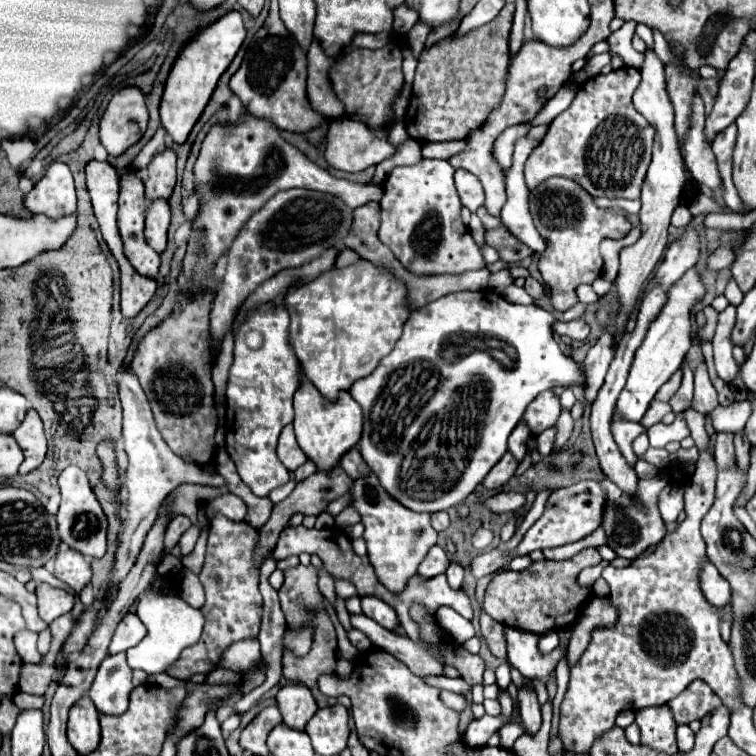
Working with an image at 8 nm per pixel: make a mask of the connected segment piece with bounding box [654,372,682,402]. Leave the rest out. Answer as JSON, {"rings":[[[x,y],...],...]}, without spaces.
{"rings":[[[678,372],[678,374],[674,374],[658,392],[656,392],[656,398],[654,400],[660,400],[660,402],[668,402],[672,396],[674,396],[674,392],[678,390],[678,386],[680,386],[680,382],[682,382],[682,372]]]}

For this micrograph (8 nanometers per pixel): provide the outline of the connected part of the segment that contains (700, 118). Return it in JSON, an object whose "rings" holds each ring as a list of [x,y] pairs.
{"rings":[[[696,98],[696,106],[692,110],[692,128],[684,142],[684,162],[688,170],[702,186],[710,190],[720,188],[720,172],[716,166],[716,158],[708,140],[704,138],[704,104]]]}

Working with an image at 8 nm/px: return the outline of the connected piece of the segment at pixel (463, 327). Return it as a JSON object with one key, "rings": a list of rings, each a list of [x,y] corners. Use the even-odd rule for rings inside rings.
{"rings":[[[478,290],[478,292],[456,292],[456,294],[448,294],[442,296],[418,310],[414,310],[408,318],[408,322],[402,328],[402,336],[398,338],[394,350],[380,360],[380,366],[376,366],[376,370],[364,378],[358,378],[352,386],[350,386],[350,396],[362,406],[364,412],[364,432],[360,438],[360,454],[362,458],[368,462],[368,466],[378,474],[380,484],[388,490],[388,494],[392,498],[396,498],[400,504],[404,504],[410,510],[416,512],[440,512],[440,510],[448,510],[456,504],[460,504],[482,480],[484,476],[492,470],[492,466],[504,456],[506,448],[508,448],[508,436],[510,432],[516,428],[516,424],[522,420],[522,414],[526,410],[526,406],[542,392],[542,390],[550,390],[550,388],[570,388],[570,386],[584,386],[584,378],[586,378],[586,370],[584,370],[584,362],[574,360],[572,356],[566,356],[558,342],[552,336],[552,328],[550,324],[556,318],[542,310],[536,304],[530,306],[522,306],[522,304],[512,304],[508,300],[504,300],[504,296],[500,296],[494,290]],[[450,340],[460,340],[460,356],[456,358],[446,358],[446,342]]]}

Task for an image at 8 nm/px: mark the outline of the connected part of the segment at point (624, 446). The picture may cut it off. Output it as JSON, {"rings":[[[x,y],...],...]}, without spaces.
{"rings":[[[616,418],[616,420],[612,422],[614,440],[616,440],[622,456],[626,458],[626,462],[636,464],[638,456],[636,456],[634,450],[632,450],[632,440],[634,440],[638,434],[642,434],[642,432],[646,432],[646,428],[640,426],[640,422],[626,422],[626,420],[620,420],[620,418]]]}

